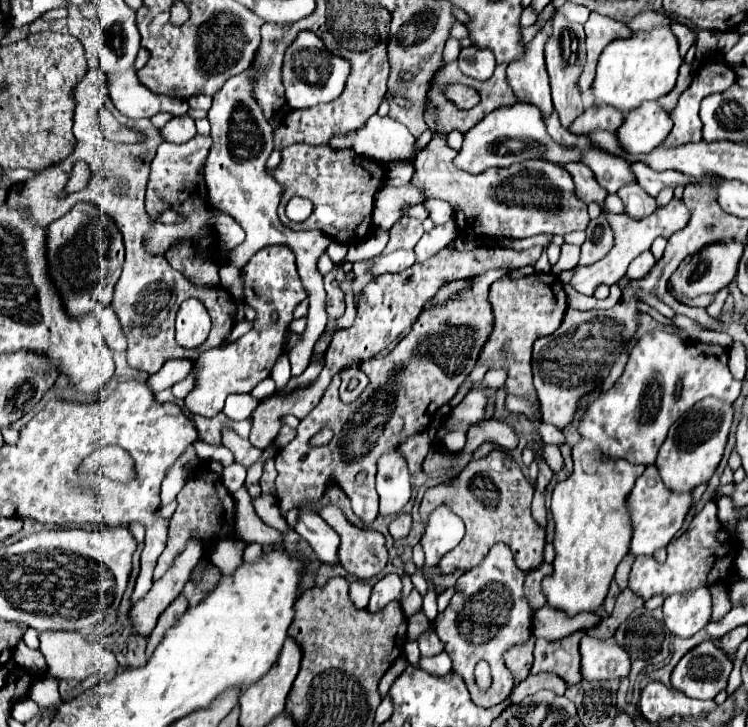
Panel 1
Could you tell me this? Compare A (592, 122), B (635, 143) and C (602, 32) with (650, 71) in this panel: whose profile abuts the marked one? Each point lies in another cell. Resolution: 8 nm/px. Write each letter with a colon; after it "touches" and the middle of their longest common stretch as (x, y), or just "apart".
A: touches (611, 107)
B: touches (641, 104)
C: touches (602, 51)

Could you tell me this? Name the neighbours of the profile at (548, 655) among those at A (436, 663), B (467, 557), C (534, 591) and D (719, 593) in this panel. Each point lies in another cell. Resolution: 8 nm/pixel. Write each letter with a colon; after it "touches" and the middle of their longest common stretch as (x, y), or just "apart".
A: apart
B: apart
C: apart
D: apart

